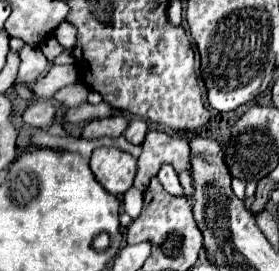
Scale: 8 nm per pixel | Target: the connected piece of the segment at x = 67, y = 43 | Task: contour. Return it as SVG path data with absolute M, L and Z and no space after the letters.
M62 22L62 24L58 26L58 36L56 36L56 40L60 42L60 46L62 46L64 50L72 50L72 48L74 48L74 42L76 42L76 28L74 28L72 24L68 24L68 22Z

